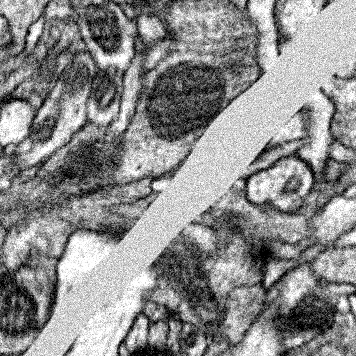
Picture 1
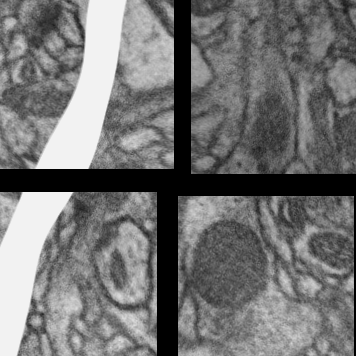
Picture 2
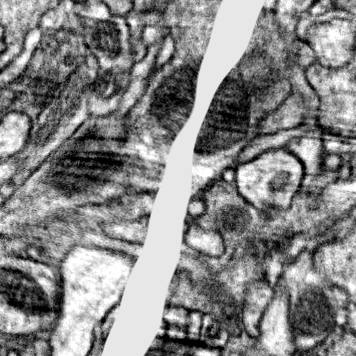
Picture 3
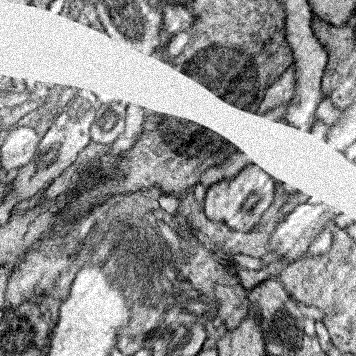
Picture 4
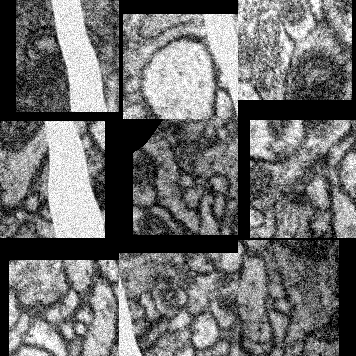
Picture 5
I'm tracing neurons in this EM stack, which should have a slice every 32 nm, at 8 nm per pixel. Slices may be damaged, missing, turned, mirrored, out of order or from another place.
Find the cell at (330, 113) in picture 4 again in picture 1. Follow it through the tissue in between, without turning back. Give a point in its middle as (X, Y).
(346, 156)

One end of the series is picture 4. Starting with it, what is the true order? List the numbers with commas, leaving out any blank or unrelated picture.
4, 1, 2, 3, 5

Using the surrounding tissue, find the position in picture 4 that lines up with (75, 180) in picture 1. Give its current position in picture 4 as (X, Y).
(84, 196)

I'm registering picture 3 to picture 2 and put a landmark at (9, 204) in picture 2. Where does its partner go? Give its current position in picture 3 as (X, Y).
(292, 284)

